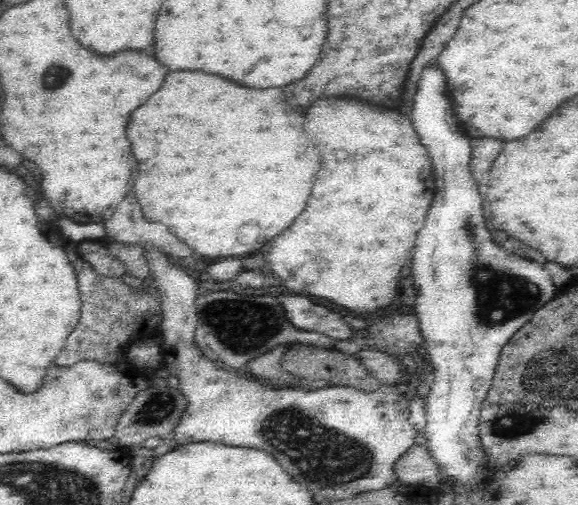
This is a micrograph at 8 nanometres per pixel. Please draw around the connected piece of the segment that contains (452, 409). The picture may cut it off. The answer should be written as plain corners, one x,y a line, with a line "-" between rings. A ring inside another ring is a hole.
434,63
429,64
421,76
419,76
419,84
415,86
415,100
413,104
413,110
411,110
411,122
413,122
413,128
417,128
417,135
421,139
421,143
427,147
429,156
432,160
432,169
434,174
434,183
436,187
436,193
430,204
431,210
427,214
427,220
423,224
423,228
419,230
417,234
417,242
415,242
415,248
413,248
413,256
411,256
411,276
413,276
413,288
415,288
415,301
414,307
415,316
419,323
419,330
422,336
422,340
425,341
427,346
428,356
430,356
430,362
433,364
433,370
428,376
430,381
430,394
425,400
425,414
426,414
426,429
424,437
426,438
426,448
429,449
429,453
437,465
439,465
439,473
442,477
445,476
452,485
461,484
465,487
470,487
471,484
478,484
482,486
486,480
486,476
489,470
486,468
486,458
480,449
480,438
478,437
478,424
480,414
483,408
484,398
488,394
489,387
492,385
492,378
497,368
498,358
502,348
509,342
509,339
521,328
542,306
545,306
549,301
554,299
558,288
551,275
547,274
547,270
533,262
533,260
525,260
525,258
515,258
513,254
505,252
503,248
499,248
495,242
491,242
491,238
495,236
491,227
486,224
483,209
481,205
481,196
479,194
475,179
470,173
470,138
461,132
462,127
460,122
455,118
453,114
453,106
449,100
448,93
446,90
446,78
445,75
436,67

